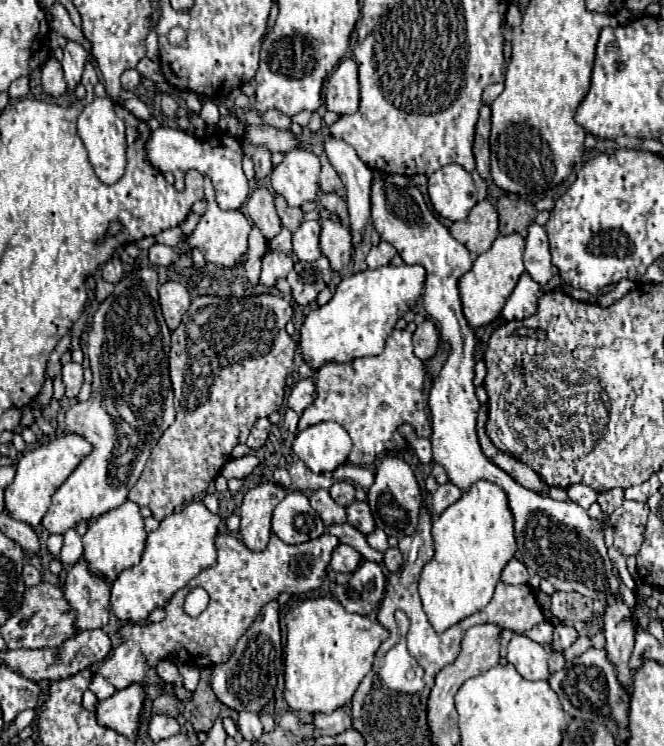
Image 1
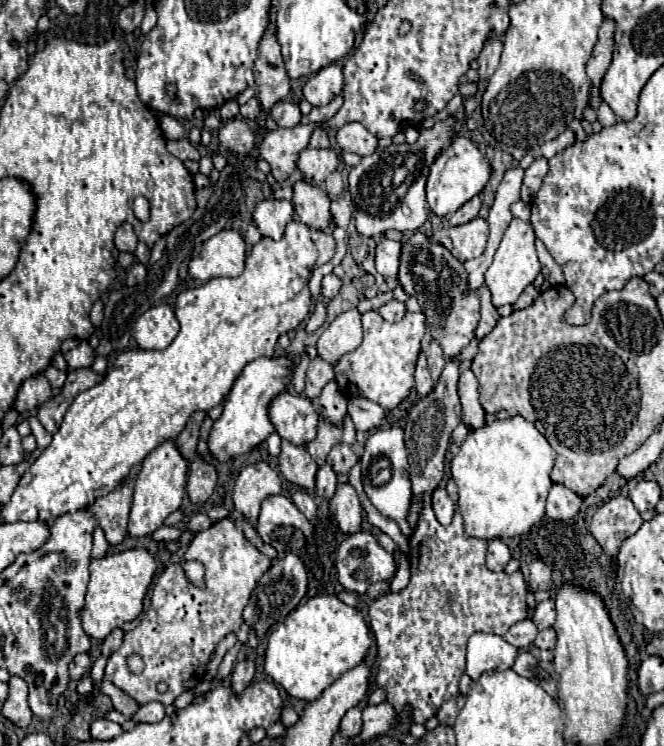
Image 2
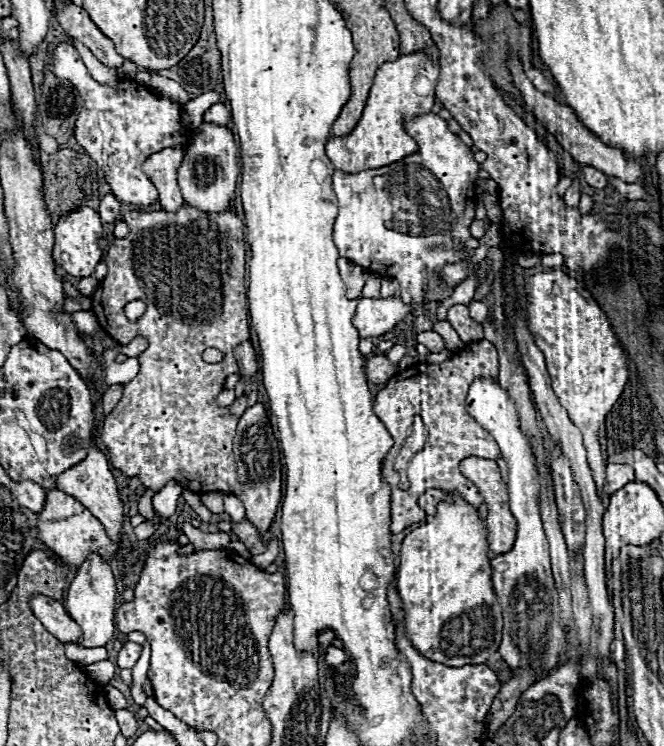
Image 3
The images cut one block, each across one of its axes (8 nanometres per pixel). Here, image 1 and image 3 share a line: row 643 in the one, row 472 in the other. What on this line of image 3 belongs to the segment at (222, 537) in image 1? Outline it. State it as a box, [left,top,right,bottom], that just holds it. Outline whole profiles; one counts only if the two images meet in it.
[92,204,250,496]

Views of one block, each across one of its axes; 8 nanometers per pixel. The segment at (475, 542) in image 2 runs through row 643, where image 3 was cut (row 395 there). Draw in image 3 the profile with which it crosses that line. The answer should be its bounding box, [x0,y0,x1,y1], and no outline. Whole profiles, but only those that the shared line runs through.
[374,340,502,534]

